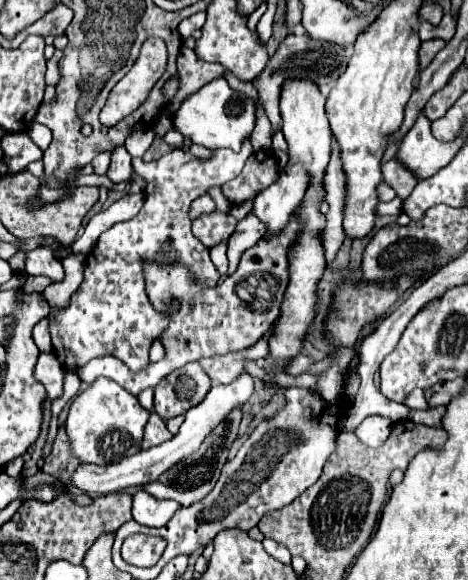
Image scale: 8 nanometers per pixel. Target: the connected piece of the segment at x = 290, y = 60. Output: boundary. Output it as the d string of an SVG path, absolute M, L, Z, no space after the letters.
M290 34L286 40L282 40L278 52L268 60L264 72L254 80L254 86L260 92L260 100L264 102L264 110L268 114L268 120L272 122L272 130L278 132L282 127L282 118L278 114L278 90L282 88L282 78L286 74L298 76L298 78L308 78L318 86L328 86L334 82L334 78L340 76L340 72L346 70L346 66L348 66L346 52L338 44L320 42L320 40L310 38L308 34L304 34L304 36Z

